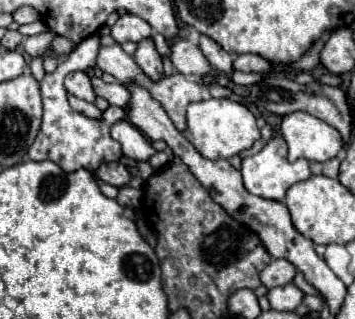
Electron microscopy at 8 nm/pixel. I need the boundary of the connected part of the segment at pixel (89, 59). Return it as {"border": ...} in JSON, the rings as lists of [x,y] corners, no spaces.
{"border":[[[91,35],[83,39],[69,55],[65,61],[57,66],[55,73],[47,73],[41,81],[41,95],[43,95],[43,121],[39,135],[35,143],[29,149],[29,157],[33,161],[53,161],[57,163],[63,171],[75,171],[75,169],[89,169],[95,173],[99,165],[109,163],[109,161],[119,161],[121,157],[121,145],[111,137],[109,125],[115,125],[127,117],[127,113],[121,107],[109,105],[99,119],[89,119],[83,113],[77,113],[71,109],[67,101],[67,89],[64,86],[64,79],[68,73],[94,68],[99,52],[99,35]]]}

